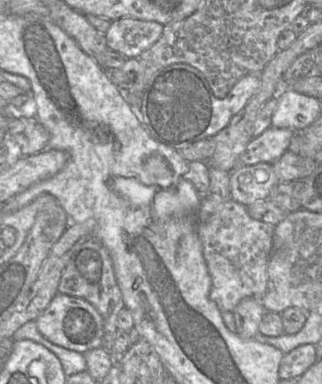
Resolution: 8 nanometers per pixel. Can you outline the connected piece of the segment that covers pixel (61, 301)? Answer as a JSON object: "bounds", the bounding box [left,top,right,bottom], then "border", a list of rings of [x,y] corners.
{"bounds":[35,293,103,353],"border":[[[57,293],[48,307],[35,320],[37,329],[52,343],[80,353],[100,348],[103,338],[103,319],[87,300]]]}

